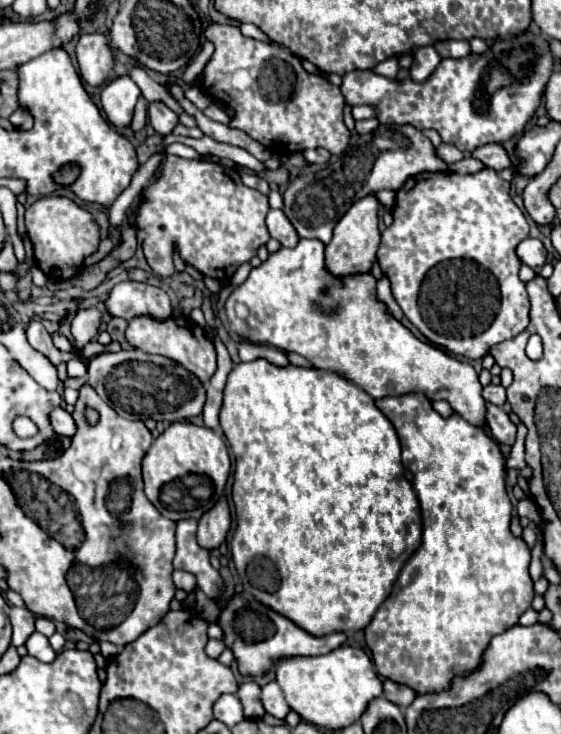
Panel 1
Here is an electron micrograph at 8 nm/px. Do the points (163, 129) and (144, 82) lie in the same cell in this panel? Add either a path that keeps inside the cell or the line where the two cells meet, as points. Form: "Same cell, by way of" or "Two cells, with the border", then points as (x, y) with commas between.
Two cells, with the border (148, 103), (164, 103), (165, 105), (167, 105), (167, 107), (169, 107), (169, 109), (175, 111), (175, 113), (177, 113), (178, 116)

